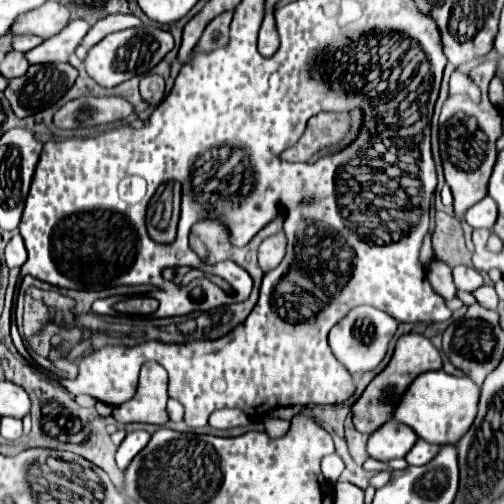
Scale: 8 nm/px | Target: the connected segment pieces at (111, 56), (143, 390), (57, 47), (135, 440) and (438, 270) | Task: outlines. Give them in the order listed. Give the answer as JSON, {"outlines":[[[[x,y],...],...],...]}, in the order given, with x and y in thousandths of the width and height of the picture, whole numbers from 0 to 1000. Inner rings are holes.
{"outlines":[[[[282,50],[282,54],[266,54],[266,58],[246,58],[234,65],[218,65],[210,69],[194,89],[187,89],[171,117],[167,117],[167,133],[171,145],[202,173],[230,173],[254,157],[262,157],[266,149],[290,149],[298,145],[333,101],[345,97],[345,77],[333,62],[313,58],[306,50]]],[[[306,716],[286,720],[278,736],[278,760],[270,784],[238,808],[226,808],[222,823],[234,839],[302,839],[329,843],[333,796],[333,744],[329,732]]],[[[139,42],[115,69],[91,77],[83,89],[56,101],[52,117],[71,129],[135,121],[135,113],[151,101],[151,93],[159,85],[151,77],[151,69],[167,69],[175,62],[175,50],[167,42],[155,42],[155,50],[163,50],[163,58],[151,58],[151,42]]],[[[266,855],[266,859],[254,859],[250,871],[242,875],[242,883],[234,887],[234,899],[230,899],[230,919],[242,935],[250,935],[250,927],[258,923],[258,915],[290,887],[290,879],[298,875],[298,859],[290,855]]],[[[857,518],[849,530],[849,558],[865,581],[881,593],[897,593],[905,585],[905,569],[897,558],[897,534],[873,518]]]]}

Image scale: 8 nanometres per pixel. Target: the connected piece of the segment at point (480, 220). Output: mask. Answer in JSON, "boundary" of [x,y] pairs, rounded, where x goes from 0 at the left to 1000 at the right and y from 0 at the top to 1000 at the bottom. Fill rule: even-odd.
{"boundary":[[[960,391],[956,399],[948,399],[944,407],[937,407],[937,415],[929,415],[929,423],[921,423],[921,435],[933,450],[952,454],[952,450],[976,450],[984,442],[984,403],[976,391]]]}

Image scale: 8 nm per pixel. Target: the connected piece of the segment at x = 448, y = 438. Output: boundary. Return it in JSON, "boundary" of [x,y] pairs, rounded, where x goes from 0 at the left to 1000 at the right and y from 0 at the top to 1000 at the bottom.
{"boundary":[[[849,736],[825,748],[825,756],[817,756],[817,764],[806,772],[778,831],[817,847],[841,875],[865,883],[905,883],[905,875],[913,875],[944,827],[948,788],[952,768],[944,768],[944,760],[929,748],[897,748],[881,736]]]}

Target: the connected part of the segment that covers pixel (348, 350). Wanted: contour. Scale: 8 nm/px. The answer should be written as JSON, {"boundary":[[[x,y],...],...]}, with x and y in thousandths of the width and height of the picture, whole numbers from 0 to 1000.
{"boundary":[[[714,605],[690,617],[690,625],[667,641],[655,657],[655,688],[671,716],[694,736],[694,740],[722,740],[738,736],[766,704],[770,681],[782,669],[790,653],[790,641],[762,617],[734,609],[734,605]]]}

